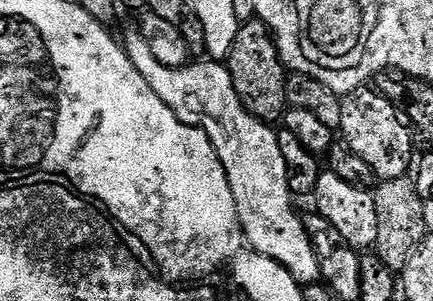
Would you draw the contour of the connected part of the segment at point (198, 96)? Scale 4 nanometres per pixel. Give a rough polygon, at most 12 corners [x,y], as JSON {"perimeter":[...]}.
{"perimeter":[[123,45],[151,92],[211,140],[250,247],[316,283],[277,130],[228,65],[167,68]]}

